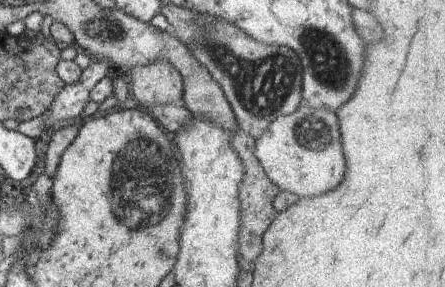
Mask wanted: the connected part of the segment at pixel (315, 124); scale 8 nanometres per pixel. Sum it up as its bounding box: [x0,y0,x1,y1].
[255,107,345,198]

